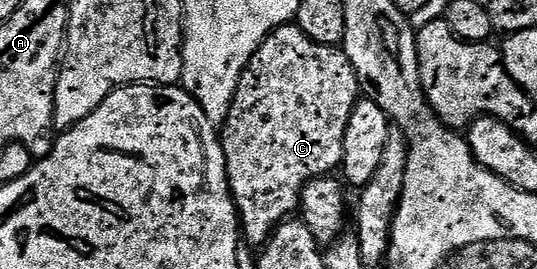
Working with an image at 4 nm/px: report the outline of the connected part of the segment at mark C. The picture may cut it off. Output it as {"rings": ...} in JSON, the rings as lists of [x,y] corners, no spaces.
{"rings":[[[295,23],[283,24],[282,27],[275,28],[256,47],[256,53],[250,58],[250,62],[245,66],[244,72],[240,76],[232,104],[228,108],[228,116],[224,119],[222,125],[224,133],[220,136],[220,144],[224,147],[224,168],[228,171],[228,188],[232,191],[232,200],[236,203],[237,214],[240,215],[240,225],[238,225],[238,228],[247,243],[249,240],[250,243],[257,244],[257,246],[267,244],[269,236],[301,207],[300,198],[303,194],[303,188],[311,180],[327,177],[341,167],[344,158],[346,126],[348,125],[350,114],[356,109],[356,102],[360,95],[360,84],[356,81],[356,71],[350,66],[347,54],[339,47],[331,44],[314,42],[301,28],[297,28]]]}

